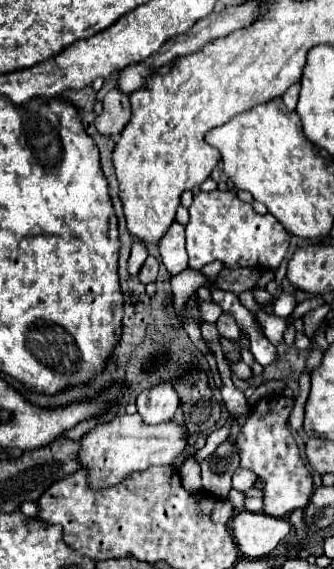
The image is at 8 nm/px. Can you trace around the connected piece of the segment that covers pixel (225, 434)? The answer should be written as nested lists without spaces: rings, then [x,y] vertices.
[[[229,415],[226,423],[219,429],[214,430],[208,437],[205,446],[196,452],[195,459],[201,463],[204,459],[211,456],[218,446],[228,439],[232,424],[236,421],[236,417]]]

